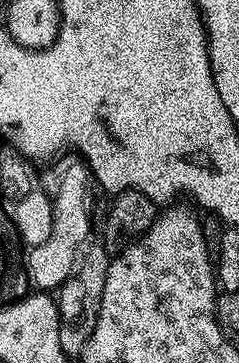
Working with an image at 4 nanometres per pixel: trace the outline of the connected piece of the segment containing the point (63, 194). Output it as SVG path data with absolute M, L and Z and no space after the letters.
M67 153L58 156L53 162L50 162L39 182L41 190L49 198L53 211L53 231L50 235L25 235L27 241L21 245L21 251L25 253L25 263L27 271L34 283L34 288L41 291L56 290L60 283L72 272L77 264L77 253L84 243L89 233L89 191L87 181L90 180L90 169L83 159L76 154Z

